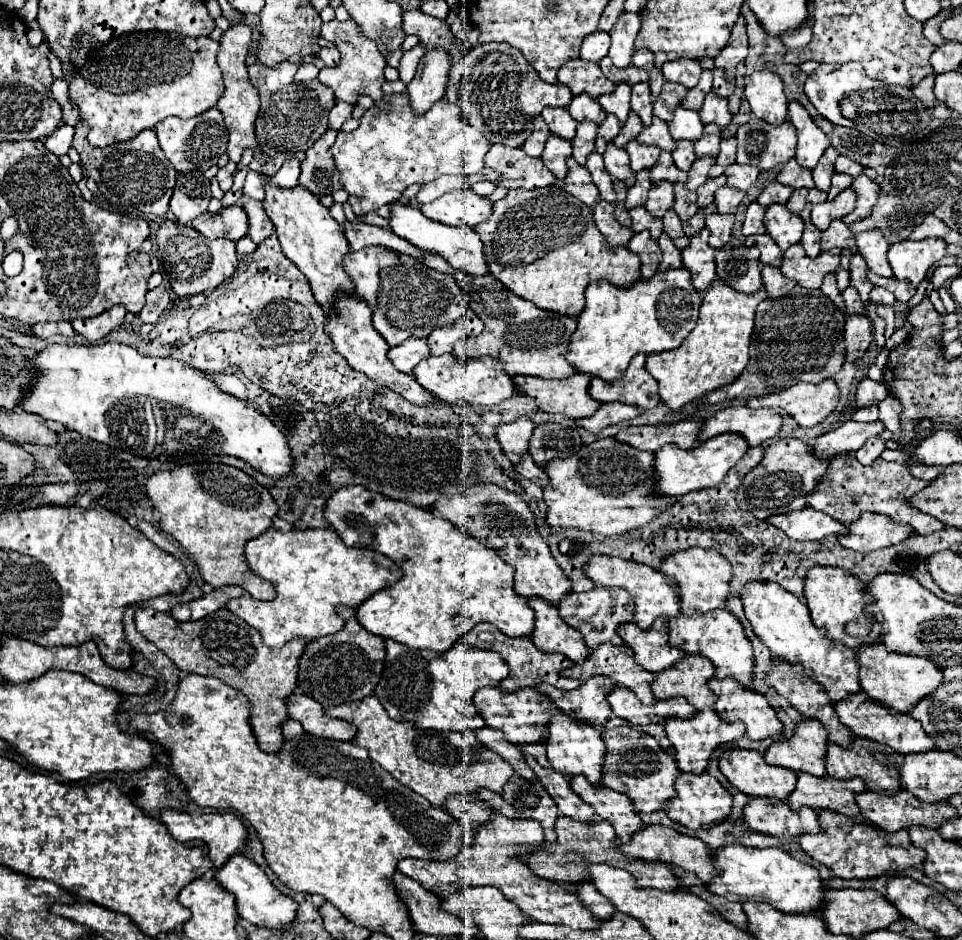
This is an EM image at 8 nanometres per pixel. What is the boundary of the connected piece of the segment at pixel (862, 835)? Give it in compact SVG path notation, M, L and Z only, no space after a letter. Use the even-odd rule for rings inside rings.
M816 810L816 816L820 822L820 832L802 834L798 842L810 858L828 866L838 878L876 878L886 874L888 870L902 872L910 866L920 864L924 858L924 850L912 846L906 830L886 832L878 826L858 822L834 810Z

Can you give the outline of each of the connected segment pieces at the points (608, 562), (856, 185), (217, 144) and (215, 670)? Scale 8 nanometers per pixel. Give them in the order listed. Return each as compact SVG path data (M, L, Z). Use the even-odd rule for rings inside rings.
M594 554L588 564L584 566L584 574L596 584L596 586L616 586L624 588L632 598L634 598L634 622L640 628L650 628L652 622L660 616L664 618L674 618L680 612L678 606L678 594L676 594L676 582L660 574L658 570L638 564L638 562L628 562L622 558L614 556L604 556L604 554Z
M866 174L856 176L854 182L852 182L852 188L858 192L858 204L856 204L854 212L850 212L850 214L846 214L846 216L842 218L846 224L852 224L852 222L856 222L856 220L866 218L866 216L874 210L874 206L876 206L878 200L880 200L880 194L882 194L880 184L874 182L874 180L870 180Z
M216 108L198 114L190 120L180 120L180 118L166 118L162 120L156 128L158 142L166 158L172 162L172 166L178 172L190 172L190 170L208 170L218 162L218 156L226 152L228 144L228 130L222 120L222 112Z
M138 608L134 614L136 630L162 650L182 672L194 672L202 676L214 676L226 686L242 692L250 700L250 726L254 738L264 752L278 752L282 746L280 724L288 718L284 698L296 686L298 658L306 646L304 638L294 638L286 642L280 650L268 648L258 630L248 626L242 618L234 616L226 608L208 614L196 622L178 622L166 612L156 612L152 608Z

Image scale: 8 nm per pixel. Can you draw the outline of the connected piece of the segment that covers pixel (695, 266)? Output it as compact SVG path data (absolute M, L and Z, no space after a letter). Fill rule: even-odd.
M702 228L698 234L690 238L690 246L682 250L684 268L690 270L696 290L706 290L716 276L714 248L708 244L708 234L710 230Z

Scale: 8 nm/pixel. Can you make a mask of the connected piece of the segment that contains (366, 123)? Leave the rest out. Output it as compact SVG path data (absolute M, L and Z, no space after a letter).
M390 94L388 96L392 110L382 112L378 108L370 108L360 118L360 126L352 132L338 132L336 142L330 148L334 158L334 166L340 174L340 182L348 192L348 202L356 216L366 216L372 210L378 210L384 204L398 200L404 190L416 182L432 182L442 174L478 174L484 168L484 156L490 148L486 136L470 126L456 104L446 98L438 100L428 112L414 114L410 106L410 98L406 94Z

